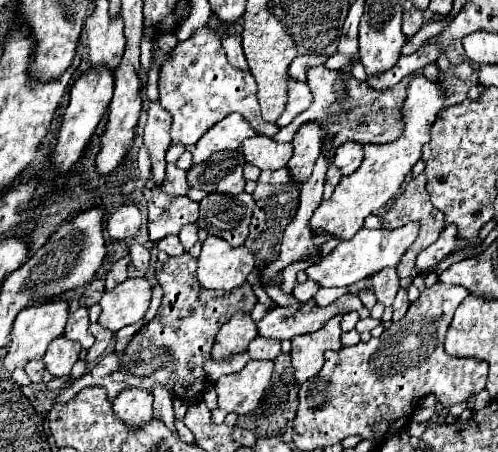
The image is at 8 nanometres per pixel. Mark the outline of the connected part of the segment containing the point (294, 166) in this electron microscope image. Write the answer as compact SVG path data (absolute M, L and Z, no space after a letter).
M305 122L293 136L293 156L287 164L291 178L295 182L305 182L315 166L315 160L321 152L323 126L319 122Z

